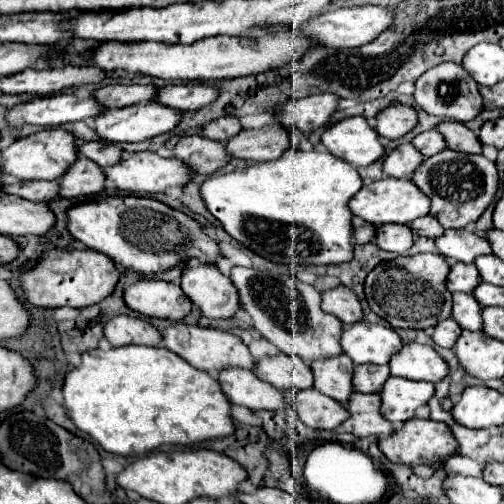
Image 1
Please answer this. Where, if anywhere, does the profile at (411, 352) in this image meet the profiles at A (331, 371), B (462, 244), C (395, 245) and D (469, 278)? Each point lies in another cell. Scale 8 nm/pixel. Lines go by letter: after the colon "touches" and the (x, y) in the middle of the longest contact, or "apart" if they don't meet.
A: apart
B: apart
C: apart
D: apart

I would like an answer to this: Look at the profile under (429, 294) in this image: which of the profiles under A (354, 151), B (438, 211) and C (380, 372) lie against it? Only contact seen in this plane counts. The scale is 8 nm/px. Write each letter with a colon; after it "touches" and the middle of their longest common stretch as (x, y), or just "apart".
A: apart
B: apart
C: apart

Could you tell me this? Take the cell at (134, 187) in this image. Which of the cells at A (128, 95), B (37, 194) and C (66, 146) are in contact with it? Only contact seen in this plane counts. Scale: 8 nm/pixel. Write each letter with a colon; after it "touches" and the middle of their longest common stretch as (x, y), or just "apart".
A: apart
B: apart
C: apart

